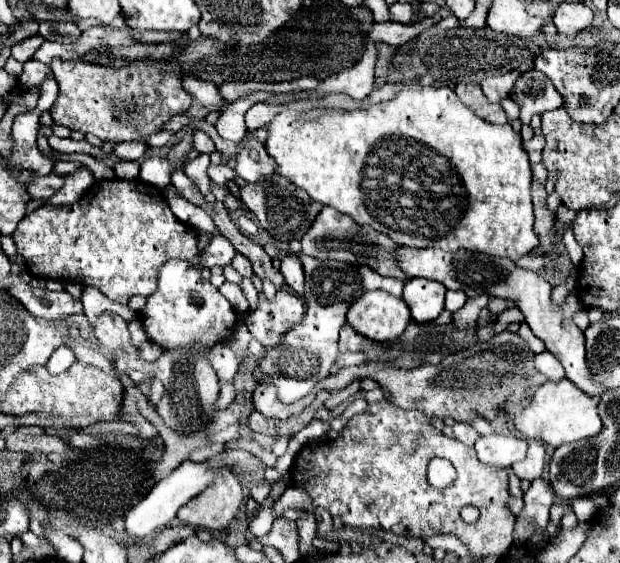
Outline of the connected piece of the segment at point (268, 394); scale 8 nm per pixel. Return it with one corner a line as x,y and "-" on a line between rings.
265,382
257,384
253,392
253,404
255,410
267,418
277,418
279,414
283,414
283,404
279,404
275,386
265,386

